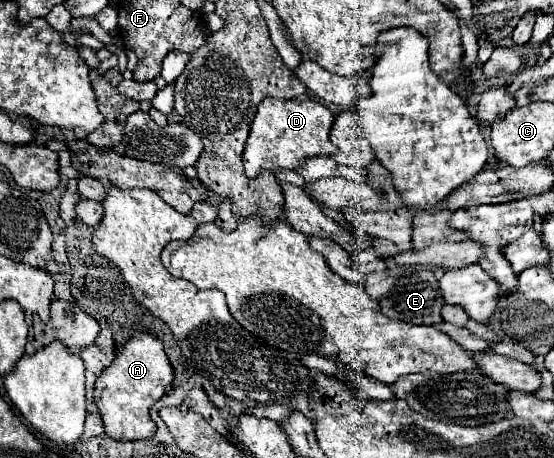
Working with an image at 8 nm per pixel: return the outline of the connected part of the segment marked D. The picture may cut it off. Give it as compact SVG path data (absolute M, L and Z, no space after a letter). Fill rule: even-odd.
M265 98L255 114L251 124L251 132L243 152L243 166L249 178L255 178L261 170L277 170L289 168L297 170L297 166L309 156L331 156L337 148L329 140L329 132L333 126L335 114L317 100L279 100Z

